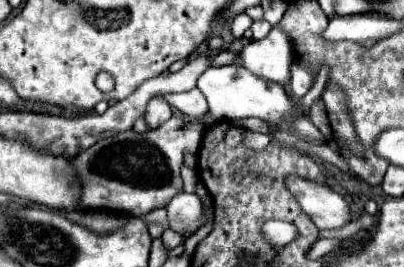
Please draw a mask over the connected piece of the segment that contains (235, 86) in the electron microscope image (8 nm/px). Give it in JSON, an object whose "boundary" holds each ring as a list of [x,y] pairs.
{"boundary":[[[221,65],[221,67],[209,67],[197,81],[199,91],[207,97],[209,103],[209,121],[207,125],[215,125],[219,121],[235,121],[245,117],[257,117],[271,125],[279,125],[281,121],[293,117],[295,107],[289,95],[283,87],[277,87],[277,83],[263,81],[249,73],[243,65]]]}

